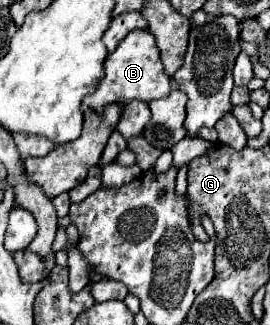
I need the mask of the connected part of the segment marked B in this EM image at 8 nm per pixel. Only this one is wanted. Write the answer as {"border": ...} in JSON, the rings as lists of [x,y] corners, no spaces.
{"border":[[[133,30],[127,34],[123,42],[119,42],[117,50],[107,56],[105,60],[105,76],[97,84],[95,94],[87,96],[83,100],[83,106],[97,110],[97,114],[103,112],[107,104],[113,102],[129,102],[129,100],[143,100],[151,102],[155,98],[163,98],[171,92],[171,80],[167,78],[161,58],[159,58],[159,48],[155,44],[155,38],[149,30]]]}

